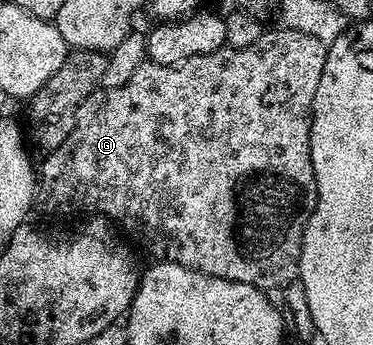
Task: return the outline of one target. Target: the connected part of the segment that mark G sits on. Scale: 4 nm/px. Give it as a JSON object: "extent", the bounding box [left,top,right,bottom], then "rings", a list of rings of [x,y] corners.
{"extent":[40,28,327,291],"rings":[[[277,28],[271,33],[270,30],[263,32],[262,37],[252,43],[252,47],[223,47],[215,53],[193,57],[179,65],[158,65],[149,59],[145,60],[136,67],[132,77],[122,87],[111,89],[105,94],[107,97],[102,105],[102,113],[79,113],[74,124],[74,133],[68,135],[68,139],[64,139],[60,147],[45,154],[43,161],[46,162],[40,165],[41,196],[43,193],[47,203],[54,209],[94,209],[90,211],[97,211],[111,222],[119,221],[123,229],[121,232],[127,238],[135,237],[158,261],[171,261],[204,275],[248,283],[263,291],[278,289],[289,281],[297,282],[304,231],[318,202],[310,150],[310,121],[314,118],[316,87],[320,87],[327,46],[320,39],[312,39],[312,35],[304,35],[304,31]]]}

